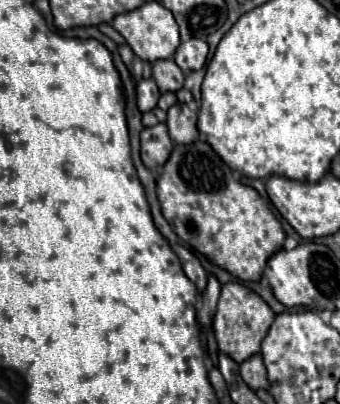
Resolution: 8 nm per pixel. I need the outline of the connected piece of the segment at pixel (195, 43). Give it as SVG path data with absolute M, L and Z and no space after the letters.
M188 39L182 41L174 53L176 65L186 73L186 71L196 71L202 69L206 63L208 55L208 43L202 39Z

